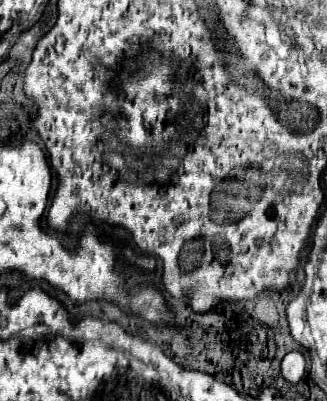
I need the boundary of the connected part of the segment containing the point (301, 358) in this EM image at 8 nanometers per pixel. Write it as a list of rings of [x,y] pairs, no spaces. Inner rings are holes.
[[[290,352],[290,354],[284,356],[284,360],[282,360],[282,376],[288,382],[296,384],[298,380],[302,380],[304,372],[306,372],[306,356],[302,352]]]

